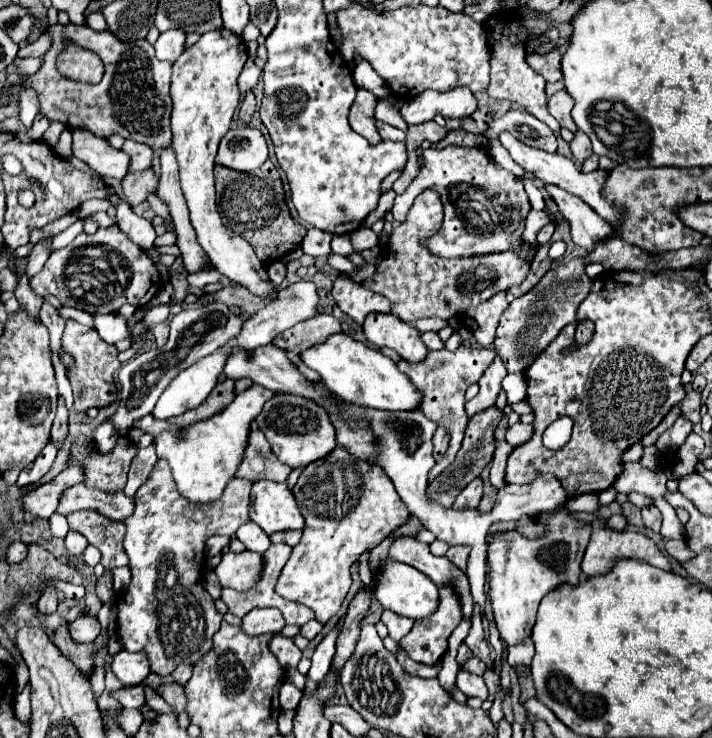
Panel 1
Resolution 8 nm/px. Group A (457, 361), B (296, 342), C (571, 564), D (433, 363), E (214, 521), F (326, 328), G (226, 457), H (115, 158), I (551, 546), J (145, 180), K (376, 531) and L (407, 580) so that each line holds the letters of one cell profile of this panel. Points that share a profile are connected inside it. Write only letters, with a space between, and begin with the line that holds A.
A D
B F
C I
E
G
H
J
K
L

